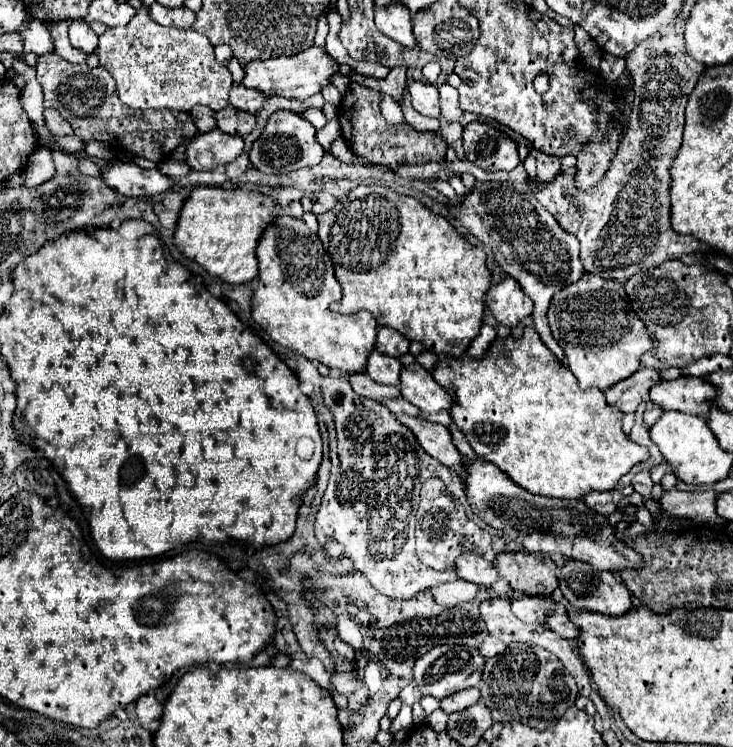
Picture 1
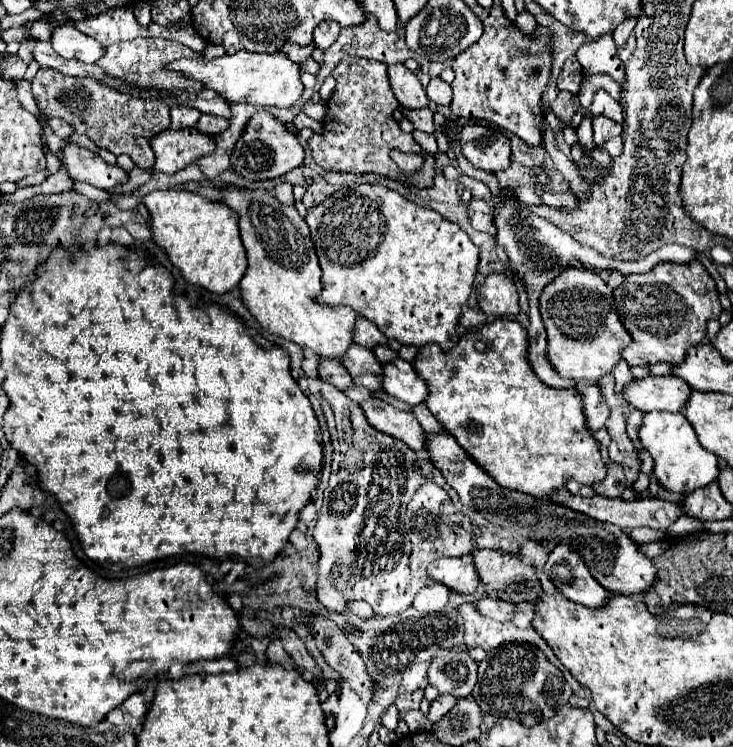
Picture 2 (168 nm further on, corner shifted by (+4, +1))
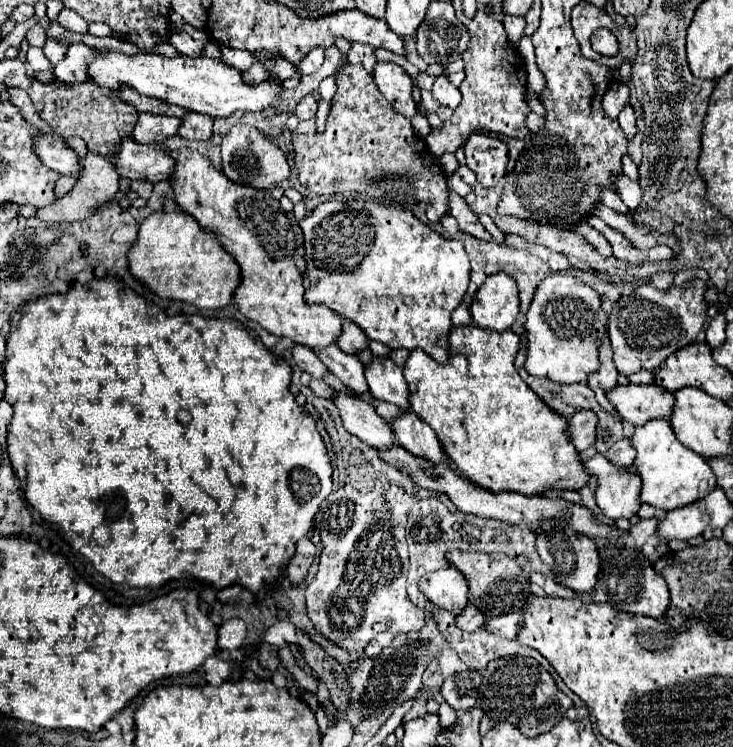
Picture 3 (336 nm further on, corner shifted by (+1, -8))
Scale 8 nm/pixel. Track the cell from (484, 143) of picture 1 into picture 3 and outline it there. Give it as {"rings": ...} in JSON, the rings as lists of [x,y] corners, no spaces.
{"rings":[[[472,133],[464,145],[464,153],[466,165],[478,175],[478,183],[484,187],[492,187],[504,177],[508,165],[508,147],[504,141]]]}

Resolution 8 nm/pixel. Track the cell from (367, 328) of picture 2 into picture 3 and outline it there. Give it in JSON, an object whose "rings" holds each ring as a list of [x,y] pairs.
{"rings":[[[342,319],[342,337],[338,337],[336,345],[344,353],[356,353],[356,351],[362,351],[368,347],[368,337],[364,335],[364,331],[358,325]]]}

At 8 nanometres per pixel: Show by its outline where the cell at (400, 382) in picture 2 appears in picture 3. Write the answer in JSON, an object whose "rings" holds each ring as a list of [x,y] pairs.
{"rings":[[[374,357],[372,363],[366,365],[364,373],[368,389],[376,399],[408,409],[408,385],[404,381],[402,367],[388,357]]]}

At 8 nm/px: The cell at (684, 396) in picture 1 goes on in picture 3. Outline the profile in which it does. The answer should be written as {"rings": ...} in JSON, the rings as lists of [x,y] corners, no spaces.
{"rings":[[[616,385],[608,391],[608,401],[618,415],[632,423],[644,425],[650,419],[670,417],[674,395],[658,385]]]}

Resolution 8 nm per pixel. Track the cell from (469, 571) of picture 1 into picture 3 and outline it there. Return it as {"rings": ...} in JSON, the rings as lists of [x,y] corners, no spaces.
{"rings":[[[454,567],[438,569],[420,579],[420,591],[426,599],[436,607],[452,613],[460,613],[464,609],[468,583]]]}

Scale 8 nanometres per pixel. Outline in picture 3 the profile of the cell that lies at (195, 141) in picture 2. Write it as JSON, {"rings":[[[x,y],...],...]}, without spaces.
{"rings":[[[122,139],[122,145],[118,145],[118,153],[114,153],[114,157],[110,157],[110,161],[122,177],[128,177],[132,181],[134,179],[146,179],[150,183],[166,181],[166,179],[170,179],[170,171],[174,169],[174,159],[170,157],[170,153],[164,147],[160,147],[160,145],[138,145],[132,139]]]}

